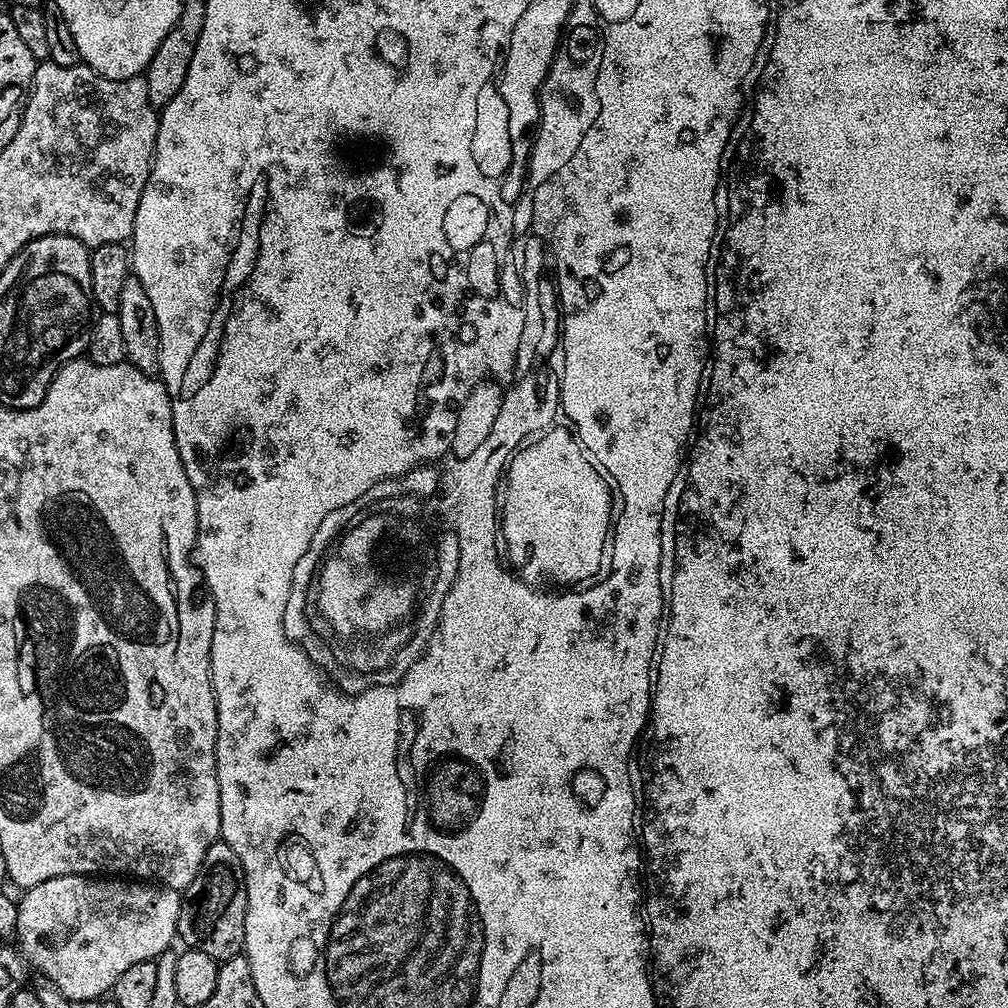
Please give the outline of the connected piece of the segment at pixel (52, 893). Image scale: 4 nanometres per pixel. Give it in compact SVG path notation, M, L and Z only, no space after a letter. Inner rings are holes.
M59 876L50 878L50 882L42 882L38 886L27 889L17 910L17 928L15 941L20 942L20 952L37 968L39 975L49 980L65 995L66 999L73 1002L80 1000L99 1001L111 993L114 982L118 982L119 976L124 971L130 970L130 966L135 966L137 962L156 960L163 952L169 951L177 939L176 927L180 917L180 902L182 896L175 888L165 888L164 885L155 882L141 882L136 878L97 878L90 876Z

